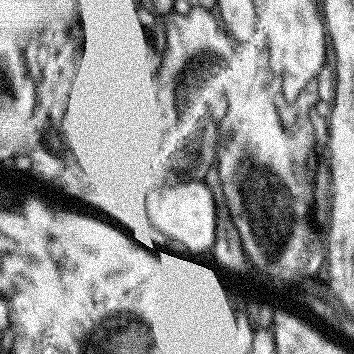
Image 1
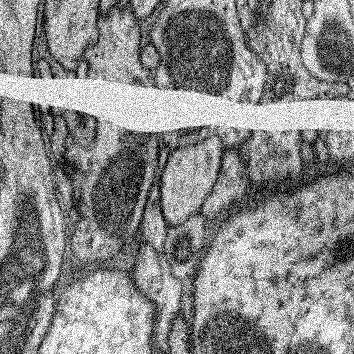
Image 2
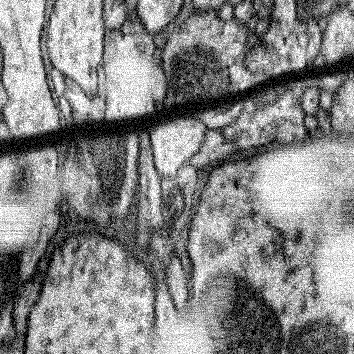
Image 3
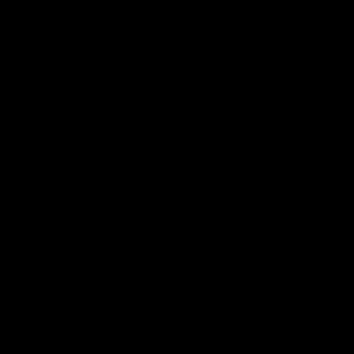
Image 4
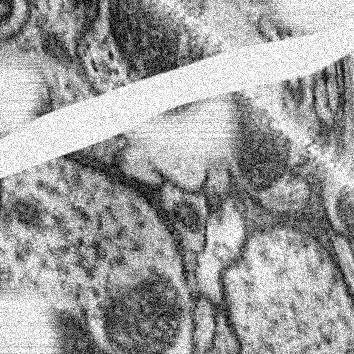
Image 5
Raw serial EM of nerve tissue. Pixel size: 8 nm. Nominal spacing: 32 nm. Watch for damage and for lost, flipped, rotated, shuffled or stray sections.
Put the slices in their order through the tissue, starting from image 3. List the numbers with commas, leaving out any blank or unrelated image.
3, 1, 2, 5

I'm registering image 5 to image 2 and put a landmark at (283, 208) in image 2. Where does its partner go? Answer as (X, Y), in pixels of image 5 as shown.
(89, 175)

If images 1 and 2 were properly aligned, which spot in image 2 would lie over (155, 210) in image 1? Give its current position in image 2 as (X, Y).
(210, 166)

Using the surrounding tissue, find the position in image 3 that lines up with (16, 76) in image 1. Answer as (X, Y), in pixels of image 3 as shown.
(330, 53)

